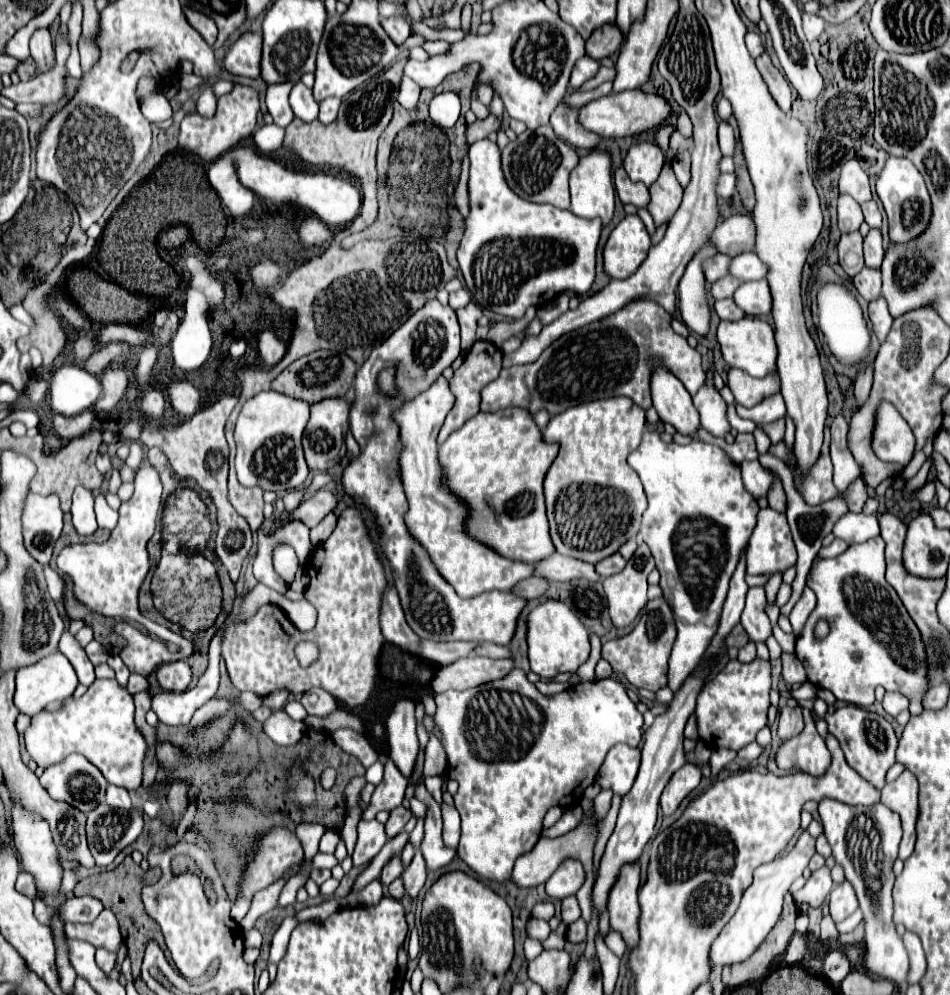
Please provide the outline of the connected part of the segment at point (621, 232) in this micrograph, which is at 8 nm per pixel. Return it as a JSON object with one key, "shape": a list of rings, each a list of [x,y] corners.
{"shape":[[[626,216],[610,234],[604,246],[604,272],[624,280],[638,270],[650,250],[650,236],[638,216]]]}

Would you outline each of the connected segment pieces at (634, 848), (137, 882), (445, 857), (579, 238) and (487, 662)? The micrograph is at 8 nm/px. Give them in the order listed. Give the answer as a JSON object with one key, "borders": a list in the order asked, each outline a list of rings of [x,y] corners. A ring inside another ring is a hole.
{"borders":[[[[718,654],[716,658],[712,658],[712,662],[704,662],[704,666],[698,666],[680,686],[678,692],[674,692],[672,702],[668,704],[666,712],[662,712],[660,716],[654,718],[654,724],[644,732],[644,746],[642,746],[642,764],[640,764],[640,772],[636,776],[636,782],[632,786],[632,790],[622,798],[622,806],[620,806],[620,814],[618,814],[618,822],[616,828],[606,844],[604,856],[600,860],[598,866],[598,874],[596,874],[596,884],[592,890],[592,902],[594,908],[598,912],[598,916],[602,912],[606,912],[608,908],[608,894],[612,890],[612,886],[616,884],[616,878],[620,874],[620,868],[626,864],[634,864],[640,856],[644,846],[648,844],[648,840],[654,834],[654,824],[656,824],[656,814],[658,814],[658,798],[664,790],[664,786],[668,784],[670,776],[682,768],[686,764],[684,758],[684,748],[682,748],[682,740],[684,740],[684,726],[688,722],[688,718],[694,714],[696,708],[696,698],[700,694],[700,690],[706,684],[706,678],[714,672],[714,668],[720,664],[724,654]]],[[[126,856],[122,860],[122,864],[118,864],[114,870],[106,870],[106,872],[100,872],[100,874],[94,874],[94,876],[88,876],[88,878],[82,878],[78,882],[76,890],[74,890],[76,896],[88,894],[88,896],[98,898],[104,904],[104,908],[108,908],[108,910],[112,910],[116,914],[116,918],[120,922],[120,932],[122,932],[124,944],[128,946],[128,958],[132,960],[132,974],[134,974],[134,978],[138,978],[138,974],[140,974],[140,964],[142,964],[142,956],[144,956],[146,942],[150,938],[156,938],[160,942],[160,946],[164,948],[164,942],[162,942],[162,936],[160,936],[160,928],[146,914],[144,904],[142,904],[142,886],[156,883],[160,876],[161,869],[159,867],[144,871],[138,864],[132,862],[130,856]]],[[[420,784],[416,788],[416,798],[420,798],[422,802],[428,804],[428,814],[426,814],[426,834],[424,834],[424,842],[422,842],[422,854],[426,860],[428,870],[440,870],[444,866],[448,866],[454,858],[454,850],[446,848],[442,842],[442,816],[440,816],[440,806],[430,796],[430,792],[424,788],[424,784]]],[[[488,138],[474,142],[470,156],[470,216],[466,218],[466,232],[458,248],[458,262],[472,298],[486,310],[508,318],[522,318],[528,306],[544,306],[564,290],[584,294],[594,282],[594,256],[600,240],[600,222],[580,218],[570,210],[560,210],[552,204],[532,204],[516,196],[504,182],[500,150]]],[[[470,656],[460,658],[454,664],[448,664],[436,672],[432,680],[434,692],[444,690],[468,690],[472,686],[482,686],[484,682],[492,682],[494,678],[504,678],[514,670],[514,660],[492,660],[486,656]]]]}

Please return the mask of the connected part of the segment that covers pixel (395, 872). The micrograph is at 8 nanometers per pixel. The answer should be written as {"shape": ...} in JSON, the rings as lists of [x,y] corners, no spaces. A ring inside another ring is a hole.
{"shape":[[[400,856],[392,858],[392,860],[390,860],[390,864],[386,864],[386,866],[384,866],[382,876],[380,876],[380,882],[388,886],[392,880],[396,880],[396,878],[402,874],[402,870],[404,870],[404,868],[402,868],[402,862],[400,862]]]}

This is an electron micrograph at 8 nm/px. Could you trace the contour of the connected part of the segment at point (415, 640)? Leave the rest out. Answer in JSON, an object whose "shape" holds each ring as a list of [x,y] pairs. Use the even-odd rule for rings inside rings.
{"shape":[[[388,586],[386,592],[384,592],[380,626],[382,626],[382,634],[384,634],[386,642],[418,654],[420,638],[406,624],[406,618],[404,618],[402,606],[400,606],[400,598],[398,598],[398,594],[396,594],[396,590],[392,586]]]}

